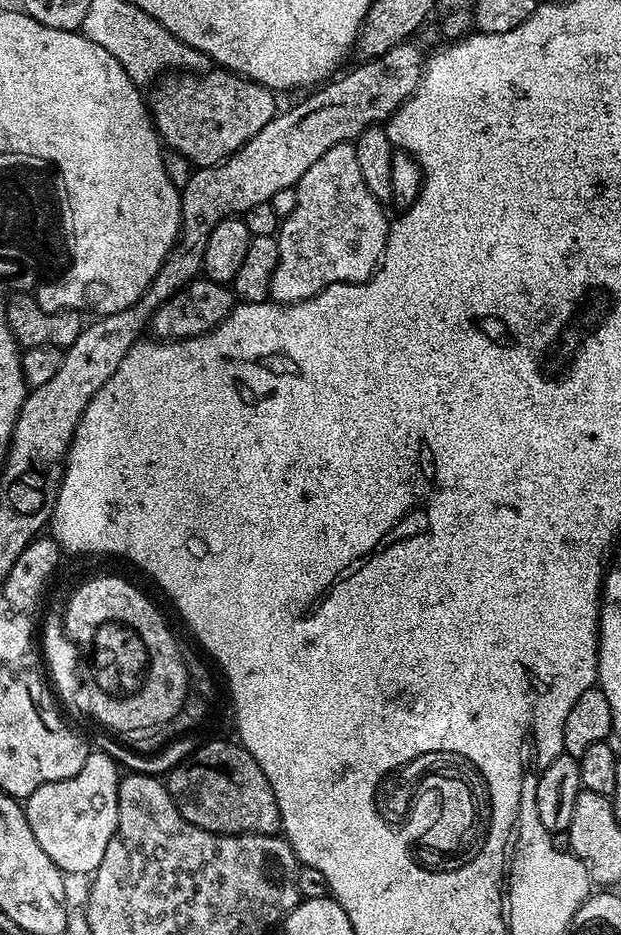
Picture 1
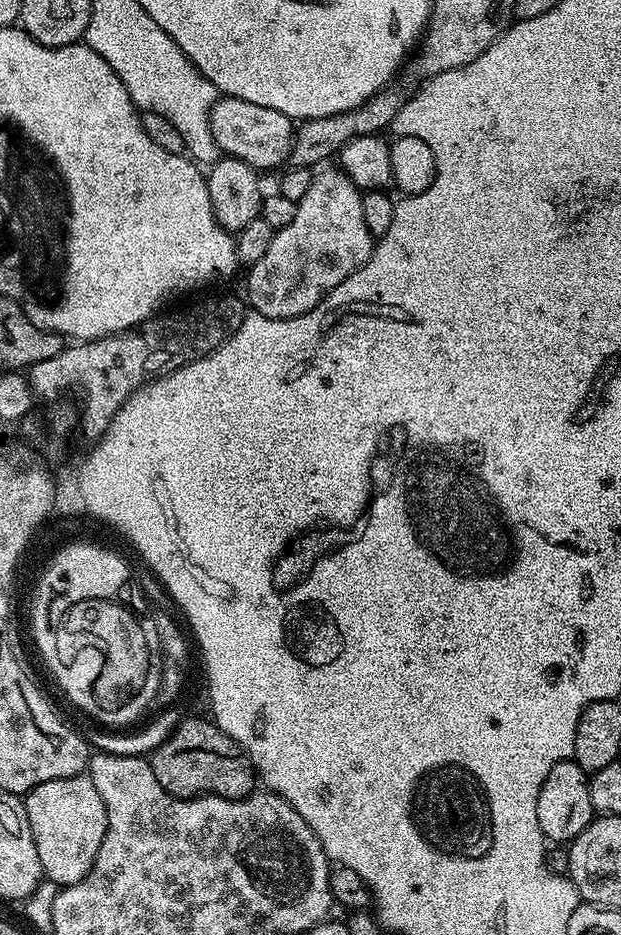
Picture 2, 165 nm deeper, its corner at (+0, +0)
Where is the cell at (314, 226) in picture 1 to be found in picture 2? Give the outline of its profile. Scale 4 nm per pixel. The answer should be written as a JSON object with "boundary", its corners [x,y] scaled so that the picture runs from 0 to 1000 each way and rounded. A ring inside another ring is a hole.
{"boundary":[[[535,178],[523,184],[510,183],[499,195],[499,203],[477,217],[477,228],[467,242],[444,245],[441,255],[428,272],[415,276],[412,282],[398,288],[398,324],[404,333],[420,334],[428,340],[473,340],[499,333],[527,317],[538,306],[544,306],[567,292],[596,277],[602,264],[602,255],[589,246],[589,233],[583,233],[583,205],[564,195],[557,185]]]}

